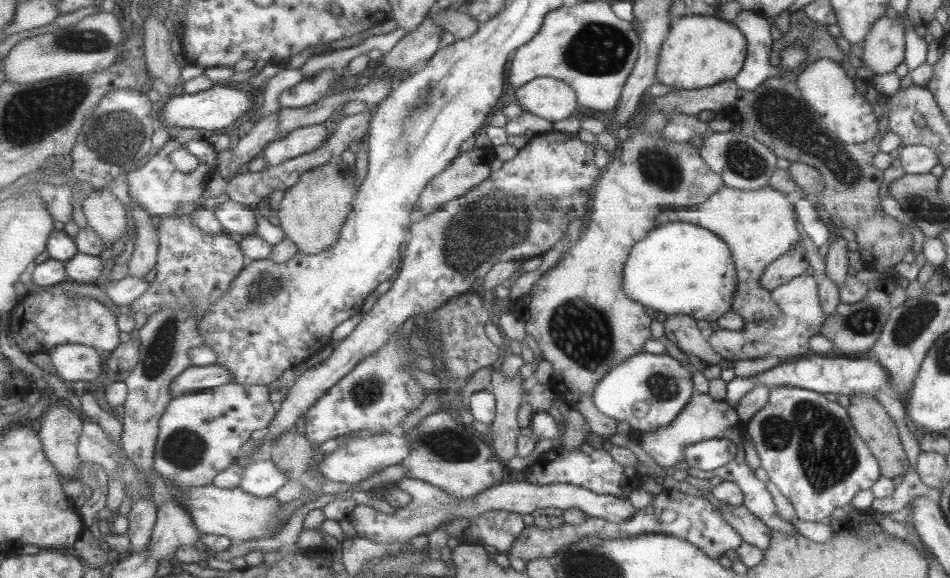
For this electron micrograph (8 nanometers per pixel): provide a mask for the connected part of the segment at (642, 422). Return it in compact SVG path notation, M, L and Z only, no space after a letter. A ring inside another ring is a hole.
M642 350L626 361L613 366L598 380L592 391L592 401L602 415L617 422L627 422L631 431L652 434L659 427L669 426L679 411L687 404L694 393L691 376L686 365L673 359L667 353L651 354Z

